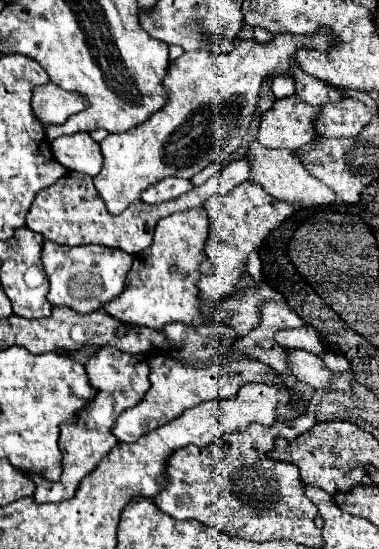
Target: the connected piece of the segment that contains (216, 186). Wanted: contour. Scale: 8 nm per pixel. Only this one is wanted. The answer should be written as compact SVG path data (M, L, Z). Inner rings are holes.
M249 157L243 159L235 159L231 161L227 167L223 167L217 175L213 175L207 183L191 189L189 193L159 203L159 205L147 205L143 201L135 201L133 205L129 205L123 213L119 215L111 215L107 213L107 207L103 205L103 199L99 197L99 191L93 185L93 177L87 177L83 173L67 173L67 177L61 177L57 183L49 185L47 189L41 189L27 213L27 227L39 235L43 235L43 239L55 241L59 245L89 245L89 243L99 243L105 247L117 247L123 249L125 253L137 255L143 249L147 249L153 241L153 229L157 225L159 219L177 213L177 211L189 211L189 209L197 209L203 207L207 197L213 197L217 193L227 193L233 187L237 187L241 181L247 181L249 173L251 173L251 163Z

